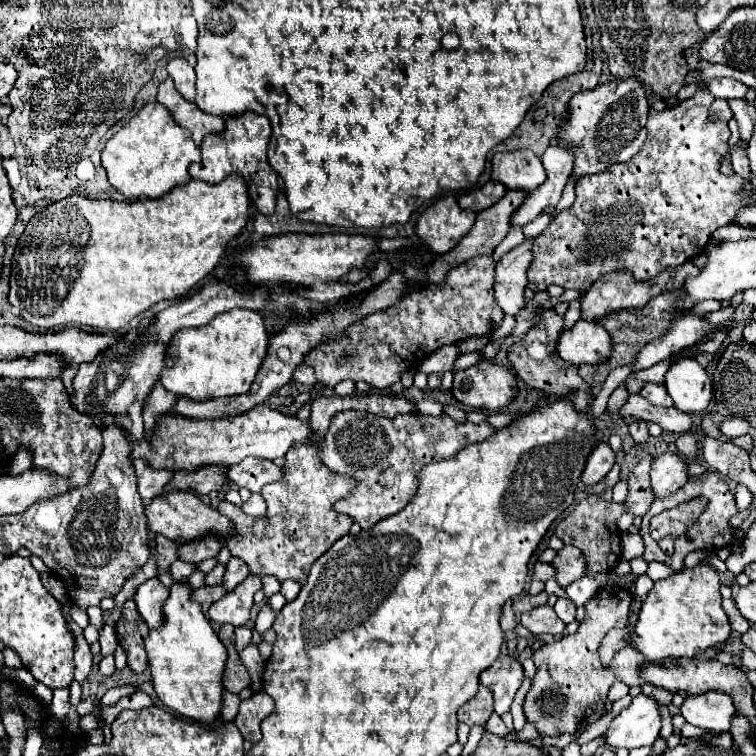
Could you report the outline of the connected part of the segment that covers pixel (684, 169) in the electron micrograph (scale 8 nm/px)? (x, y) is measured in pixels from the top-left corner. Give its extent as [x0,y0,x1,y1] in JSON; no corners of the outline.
[527,89,751,293]

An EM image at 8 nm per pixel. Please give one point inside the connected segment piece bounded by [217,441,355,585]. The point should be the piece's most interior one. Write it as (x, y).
(302, 525)

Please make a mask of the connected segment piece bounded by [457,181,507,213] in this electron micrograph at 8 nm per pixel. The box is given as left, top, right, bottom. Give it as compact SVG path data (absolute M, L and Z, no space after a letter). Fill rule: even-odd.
M487 181L483 187L477 187L475 191L467 193L467 195L461 195L457 199L457 203L459 203L461 209L479 213L485 207L491 207L493 203L497 203L497 199L501 199L501 195L505 195L505 191L507 191L505 185L501 185L497 181Z

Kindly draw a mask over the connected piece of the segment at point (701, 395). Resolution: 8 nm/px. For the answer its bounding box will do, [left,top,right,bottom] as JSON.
[665,359,713,413]

